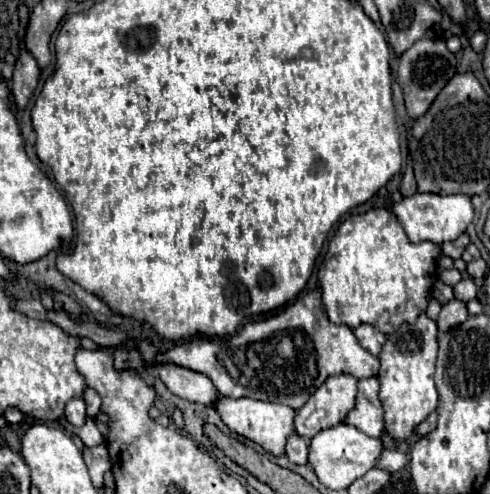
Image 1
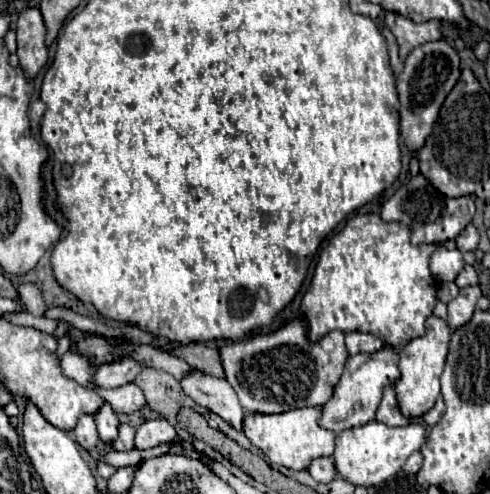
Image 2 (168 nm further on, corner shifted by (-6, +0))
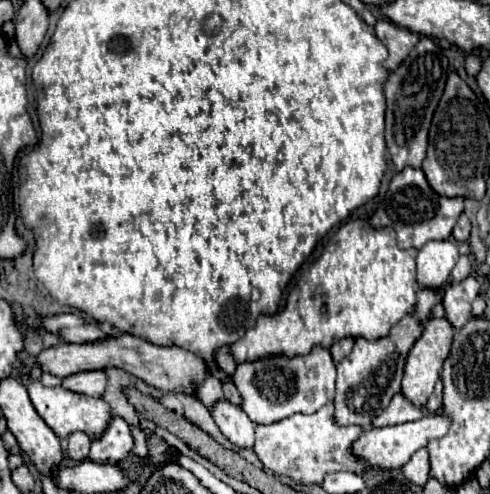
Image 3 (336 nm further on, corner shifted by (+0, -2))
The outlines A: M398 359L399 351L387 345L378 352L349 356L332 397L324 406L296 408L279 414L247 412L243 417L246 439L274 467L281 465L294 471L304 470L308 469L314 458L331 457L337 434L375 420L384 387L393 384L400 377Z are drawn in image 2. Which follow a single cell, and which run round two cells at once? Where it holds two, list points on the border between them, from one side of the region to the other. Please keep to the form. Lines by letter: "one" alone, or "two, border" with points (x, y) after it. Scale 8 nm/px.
A: two, border (321, 407), (318, 423), (336, 434)

